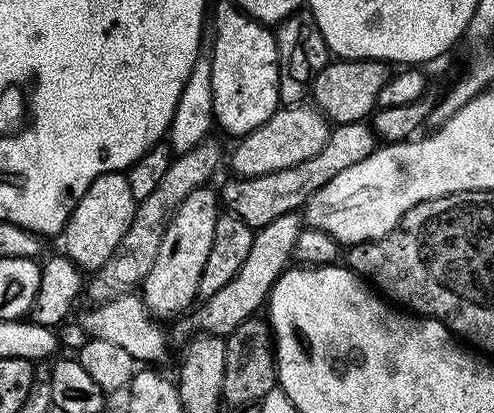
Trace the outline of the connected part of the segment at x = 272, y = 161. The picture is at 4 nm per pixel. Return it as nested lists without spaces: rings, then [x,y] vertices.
[[[297,104],[294,106],[284,106],[276,110],[274,116],[270,116],[270,120],[266,120],[266,124],[262,124],[262,128],[254,128],[254,132],[243,135],[239,139],[240,142],[236,146],[236,151],[231,151],[230,166],[232,166],[237,175],[242,178],[253,178],[254,176],[266,176],[266,172],[282,172],[282,168],[294,168],[298,164],[302,164],[302,160],[310,160],[310,156],[318,156],[318,152],[322,152],[322,148],[326,144],[330,133],[330,123],[315,105]]]

